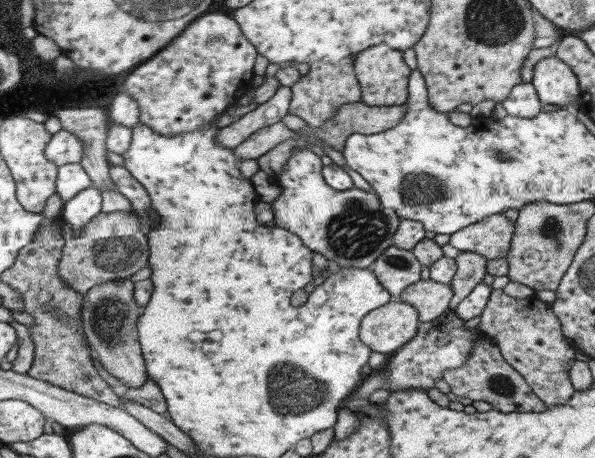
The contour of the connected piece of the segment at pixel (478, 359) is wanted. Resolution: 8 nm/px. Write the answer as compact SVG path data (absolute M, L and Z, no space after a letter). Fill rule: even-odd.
M482 332L481 338L475 340L471 358L462 368L447 370L443 376L444 380L451 387L451 393L458 397L471 399L472 401L485 401L492 403L497 411L511 413L514 411L522 413L542 412L547 405L535 394L523 374L516 370L505 358L503 351L497 345L497 340Z

